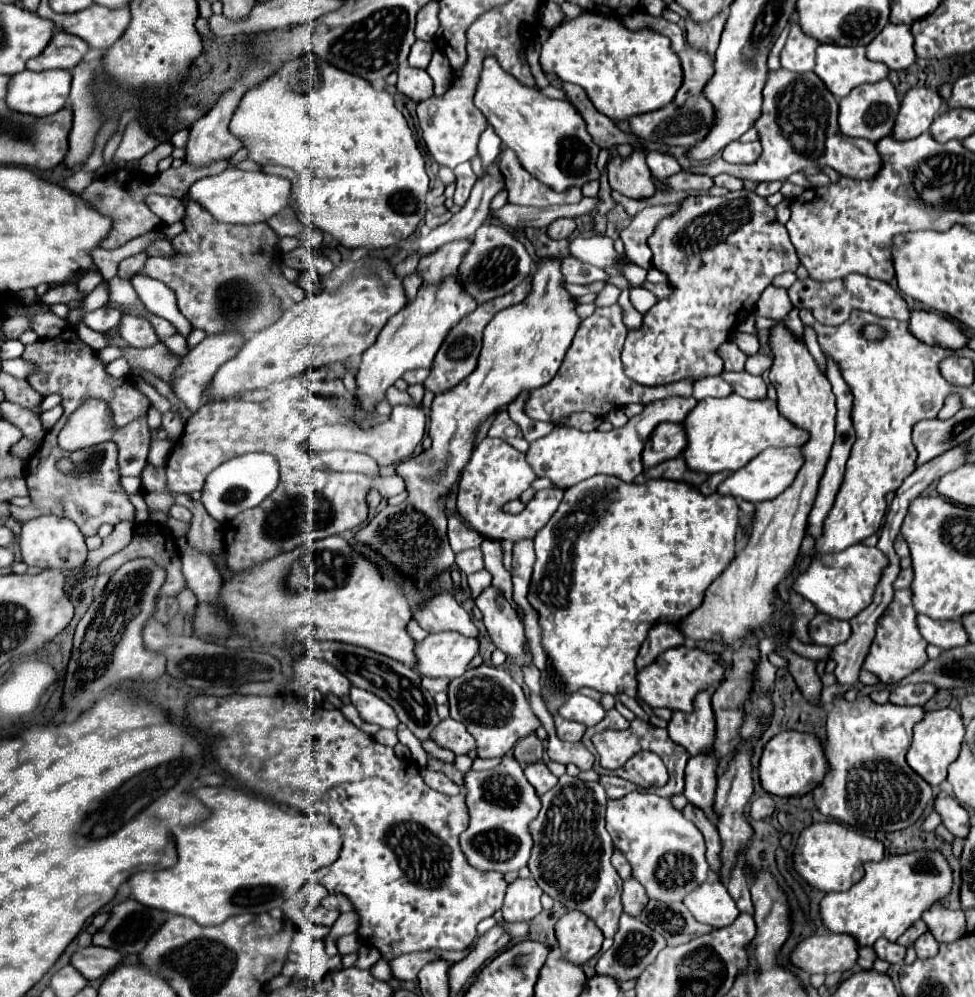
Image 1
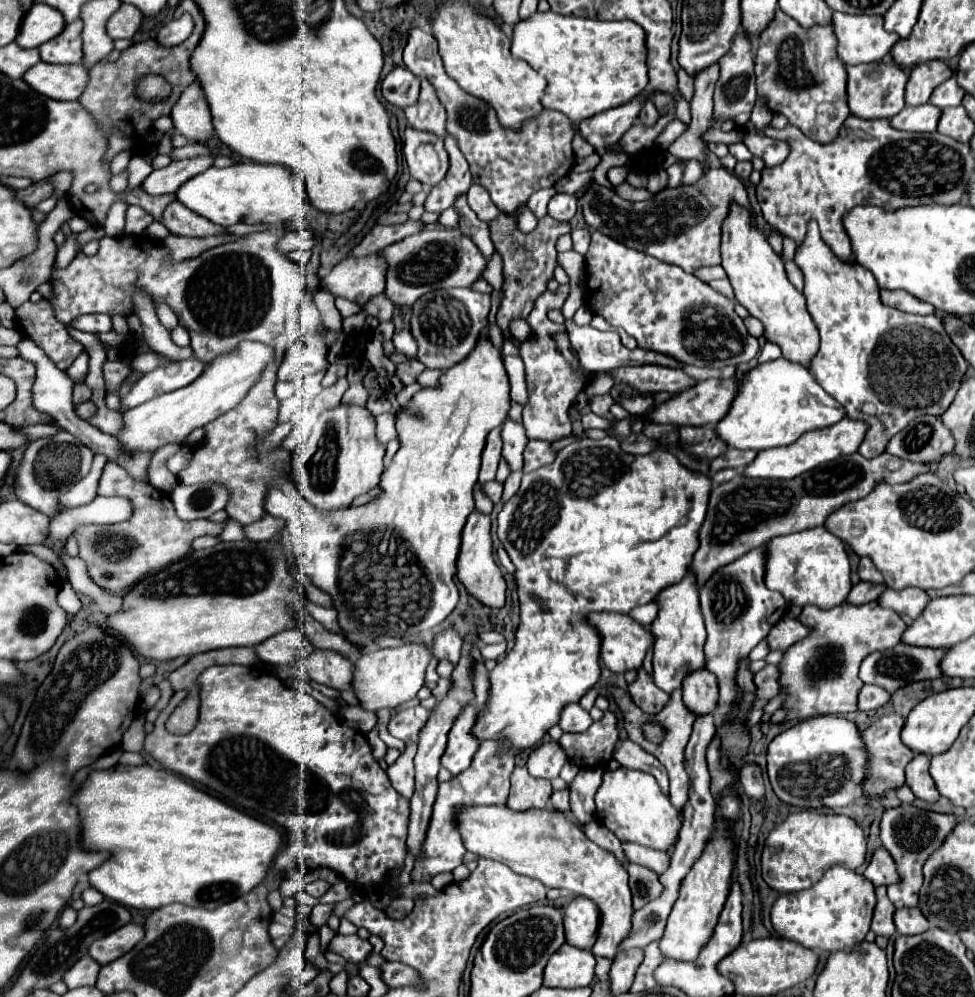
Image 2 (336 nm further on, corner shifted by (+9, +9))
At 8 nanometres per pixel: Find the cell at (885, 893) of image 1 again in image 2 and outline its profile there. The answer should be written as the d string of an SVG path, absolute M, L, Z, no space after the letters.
M833 866L813 888L781 894L771 908L771 924L781 938L799 942L809 950L853 952L869 932L875 902L875 886L867 878L843 866Z

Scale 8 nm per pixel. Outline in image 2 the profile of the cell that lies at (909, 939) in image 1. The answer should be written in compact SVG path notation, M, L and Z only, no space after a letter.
M901 804L897 808L889 808L881 816L879 824L879 838L885 850L893 856L897 872L899 872L899 882L891 884L887 888L889 900L895 904L895 908L903 906L917 906L919 902L919 888L923 884L923 864L925 860L943 844L947 834L953 830L953 826L959 822L957 816L953 814L939 814L939 812L927 812L921 808L915 808L911 804Z

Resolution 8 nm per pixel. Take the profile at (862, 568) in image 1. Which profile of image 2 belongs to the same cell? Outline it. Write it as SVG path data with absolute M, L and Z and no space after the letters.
M823 526L771 538L771 542L765 546L765 554L765 584L771 590L781 592L789 604L831 608L845 602L851 590L849 556L845 544L833 534L827 534Z

